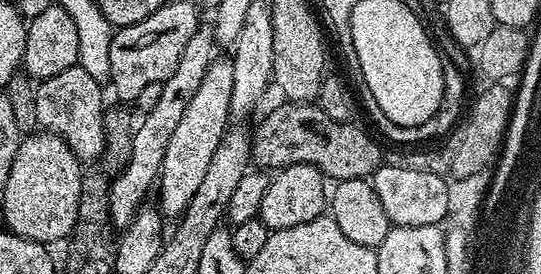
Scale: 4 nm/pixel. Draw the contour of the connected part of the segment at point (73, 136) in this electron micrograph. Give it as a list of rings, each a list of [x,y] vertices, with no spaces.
[[[81,67],[61,70],[53,78],[42,81],[35,92],[35,120],[40,129],[57,134],[73,150],[81,162],[98,161],[107,145],[107,131],[103,128],[105,103],[100,81]]]

